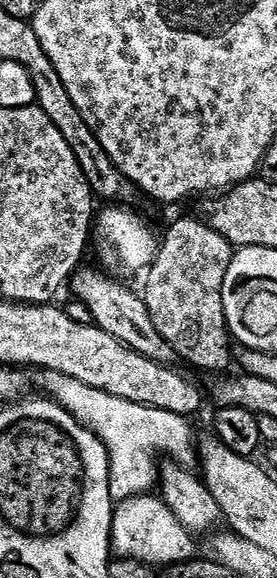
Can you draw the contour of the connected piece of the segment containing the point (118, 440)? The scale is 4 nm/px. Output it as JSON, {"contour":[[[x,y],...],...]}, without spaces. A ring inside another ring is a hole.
{"contour":[[[42,369],[36,370],[34,372],[35,379],[39,386],[43,387],[42,394],[46,398],[55,400],[56,403],[60,403],[63,408],[65,408],[68,413],[73,416],[79,423],[84,423],[96,437],[105,445],[105,449],[109,453],[109,461],[111,462],[111,480],[109,481],[109,489],[111,490],[112,500],[122,501],[124,499],[132,499],[134,495],[146,495],[148,493],[154,492],[156,490],[158,481],[159,481],[159,468],[161,466],[160,460],[155,460],[158,455],[167,455],[163,457],[170,457],[175,461],[184,461],[183,459],[192,459],[194,460],[197,455],[197,439],[196,436],[191,436],[191,427],[186,418],[177,413],[165,413],[165,409],[153,409],[152,407],[146,407],[145,405],[137,405],[133,401],[125,401],[121,397],[113,397],[113,393],[105,393],[101,389],[93,389],[89,385],[81,385],[81,381],[73,381],[72,379],[62,378],[55,371],[44,371]]]}

